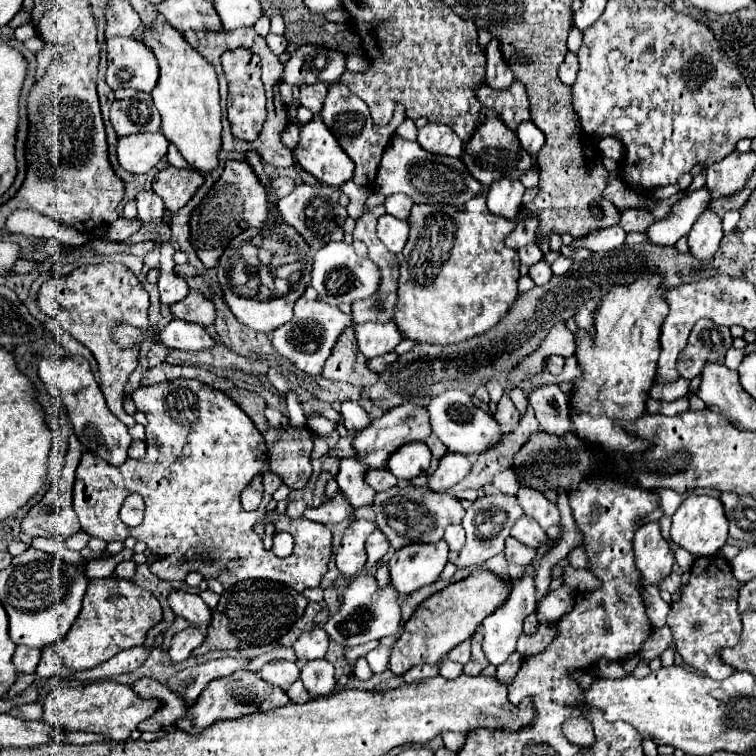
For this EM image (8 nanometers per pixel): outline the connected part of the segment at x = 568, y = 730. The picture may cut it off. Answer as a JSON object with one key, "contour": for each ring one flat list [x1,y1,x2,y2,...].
{"contour":[[568,718,562,726,562,732,568,736,568,740,580,746,588,746,594,742,592,724,586,724,584,720,586,718]]}

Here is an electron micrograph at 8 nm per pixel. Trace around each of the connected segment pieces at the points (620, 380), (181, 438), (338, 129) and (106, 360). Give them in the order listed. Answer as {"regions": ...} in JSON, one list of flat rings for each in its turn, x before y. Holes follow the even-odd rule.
{"regions":[[[644,274,632,286,612,288,594,312,596,338,590,340,586,332,578,330,574,356,578,358,584,378,574,382,572,430,582,438,600,444,604,450,634,454,650,446,646,440,628,436,622,428,616,428,614,418,636,420,646,408,646,392,652,386,660,354,660,324,668,312,658,284,658,276]],[[174,380,156,386,138,388,134,394,134,404,140,412,146,414,146,454,142,460,126,460,124,466,112,468,102,458,86,452,76,470,74,482,74,512,80,518,82,530,104,542,120,542,126,536,132,536,144,542,152,556,156,556,150,572,160,580,184,580,190,572,202,574,204,580,220,580,224,586,234,586,242,580,272,580,282,582,296,592,304,592,306,588,320,586,322,576,328,570,328,562,332,556,332,532,328,526,312,522,304,516,288,518,288,514,280,514,278,510,268,512,268,502,276,488,280,488,280,478,264,466,268,462,268,450,264,450,264,438,252,424,252,420,228,398,224,392,214,390,198,380],[254,476,262,476,264,482,264,498,256,512,244,512,240,506,240,492,250,484],[132,492,138,492,146,502,144,522,136,528,126,526,120,520,120,508],[264,520,266,524,274,524,276,532,288,532,294,536,294,552,288,558,278,558,274,552,264,550,262,538,256,534,254,526]],[[332,84,332,86,328,86,328,96,324,100,324,108,322,108,320,116,322,116,324,124,328,126,328,130,336,136,338,144,342,146,342,150,356,164,352,180,358,186,364,186,364,188,370,188,372,190,374,188,374,182,376,182,376,174,378,174,378,166,380,166,382,154,384,154,384,150,386,150,388,142,390,142,390,136,394,134,394,130,398,128,398,124,406,118,404,106,400,106,400,104,396,106,394,116,392,116,392,120,386,126,376,126,372,122,370,110,364,104,364,100,360,100,358,96,354,96,346,86]],[[88,264,76,268,68,276,52,278,50,282,46,282,38,294,38,306,50,318,58,320,66,332,70,332,80,344,84,344,94,354,100,368,100,388,106,396,108,408,116,418,120,418,128,428,132,428,136,420,124,412,122,400,126,380,138,366,140,346,130,346,128,350,116,346,112,330,120,324,130,324,138,330,148,330,150,302,142,282,124,264]]]}

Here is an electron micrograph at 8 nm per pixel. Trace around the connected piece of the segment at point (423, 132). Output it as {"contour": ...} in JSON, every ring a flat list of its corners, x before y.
{"contour":[[426,124,424,128,418,128,418,142,430,154,442,156,460,156,464,148,464,142,460,142,460,138,442,124]]}

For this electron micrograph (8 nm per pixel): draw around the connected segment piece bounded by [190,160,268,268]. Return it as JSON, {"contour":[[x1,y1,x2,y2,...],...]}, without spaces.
{"contour":[[230,160,226,162,222,178,212,186,208,196,202,204,194,210,190,218,192,226,192,246,198,258,204,262,206,268,218,264,218,258,226,250,228,242,242,234,246,228,260,228,268,216,268,198,266,190,260,184,258,176,254,174,252,166,246,160]]}

